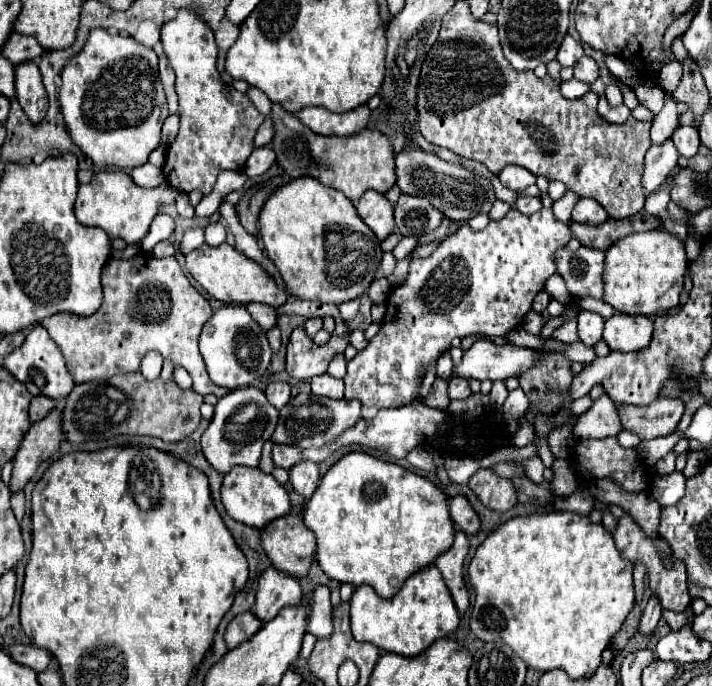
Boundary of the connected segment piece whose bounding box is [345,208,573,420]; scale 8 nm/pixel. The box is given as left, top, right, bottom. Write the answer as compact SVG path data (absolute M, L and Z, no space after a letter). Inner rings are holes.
M541 208L531 216L517 210L509 210L503 220L489 222L485 230L473 232L467 224L449 238L427 258L413 258L409 266L409 278L395 286L387 296L387 312L381 330L371 338L369 346L361 350L349 364L345 376L345 398L361 402L361 414L365 420L373 418L381 408L401 408L411 404L421 384L417 380L419 370L427 370L429 362L437 360L451 348L453 338L483 332L489 336L505 336L517 328L525 314L531 310L533 298L545 288L545 282L555 274L553 254L573 238L567 222L559 222L549 208Z

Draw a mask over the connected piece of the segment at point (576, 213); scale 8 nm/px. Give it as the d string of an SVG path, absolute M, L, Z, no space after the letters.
M579 198L579 202L575 204L573 212L571 212L571 220L573 222L581 222L581 224L591 224L591 226L599 226L607 220L605 208L593 200L593 198Z

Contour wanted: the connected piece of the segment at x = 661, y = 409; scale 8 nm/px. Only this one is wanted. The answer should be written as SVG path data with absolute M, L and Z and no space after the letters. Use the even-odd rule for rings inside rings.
M659 398L659 402L651 402L649 406L617 404L617 410L623 428L633 430L645 440L645 438L669 436L671 432L675 432L685 406L681 404L681 400Z

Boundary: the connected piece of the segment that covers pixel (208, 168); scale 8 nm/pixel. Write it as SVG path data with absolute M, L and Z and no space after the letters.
M179 10L177 18L167 22L161 30L163 50L169 58L171 68L177 74L177 96L179 96L179 134L167 152L163 174L167 182L179 192L199 190L205 196L211 194L217 176L209 176L213 170L239 170L245 166L253 152L253 138L263 114L257 112L247 94L223 84L215 60L217 44L213 30L189 10Z

